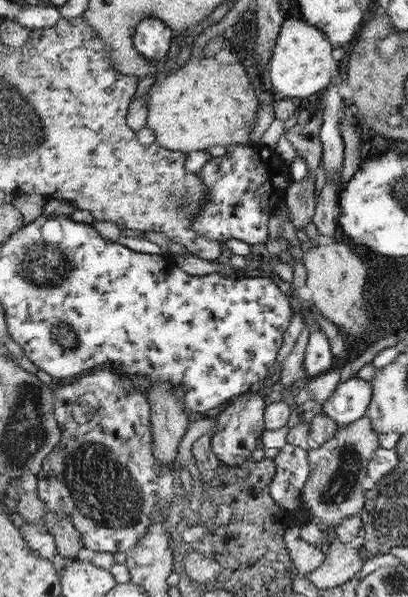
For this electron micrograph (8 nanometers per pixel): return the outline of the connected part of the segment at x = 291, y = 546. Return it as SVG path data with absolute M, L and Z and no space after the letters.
M292 527L286 530L284 539L286 539L285 544L297 569L298 577L305 577L324 561L325 551L323 548L300 538L300 527Z

